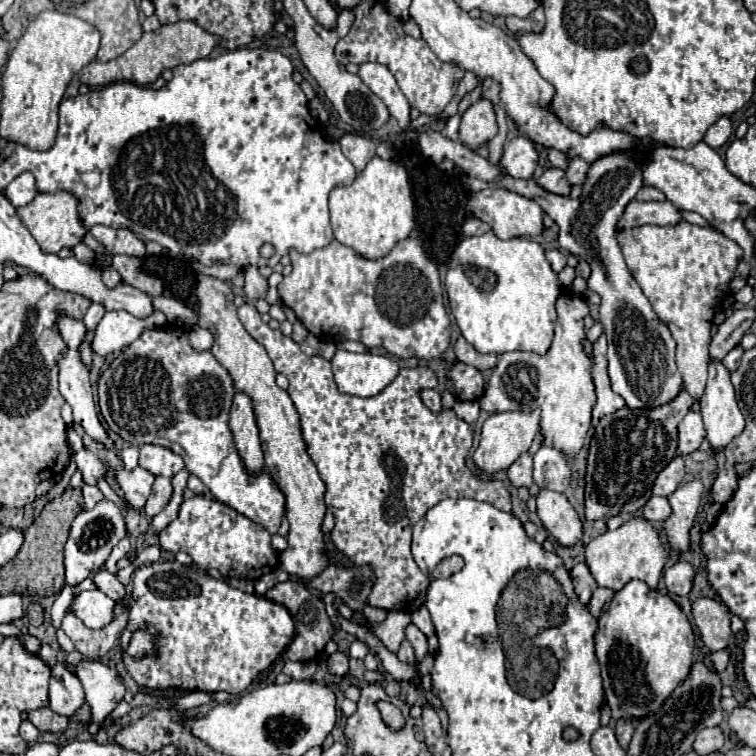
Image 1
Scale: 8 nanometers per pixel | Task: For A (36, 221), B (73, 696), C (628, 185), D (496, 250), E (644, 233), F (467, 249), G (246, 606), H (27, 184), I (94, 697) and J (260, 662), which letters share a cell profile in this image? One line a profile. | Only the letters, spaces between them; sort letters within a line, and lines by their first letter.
A
B
C
D F
E
G J
H
I

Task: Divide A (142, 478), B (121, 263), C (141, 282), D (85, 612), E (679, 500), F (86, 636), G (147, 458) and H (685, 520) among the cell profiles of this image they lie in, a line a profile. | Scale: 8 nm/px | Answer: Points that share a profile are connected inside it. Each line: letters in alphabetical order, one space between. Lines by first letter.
A
B C
D
E H
F
G

